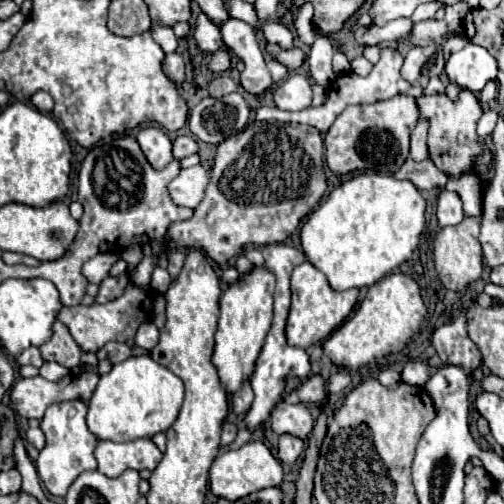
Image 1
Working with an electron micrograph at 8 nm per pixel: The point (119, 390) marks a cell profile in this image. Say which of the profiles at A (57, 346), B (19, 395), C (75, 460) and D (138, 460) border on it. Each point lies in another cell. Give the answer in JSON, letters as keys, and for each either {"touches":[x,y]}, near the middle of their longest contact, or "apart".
{"A":"apart","B":{"touches":[95,389]},"C":{"touches":[87,425]},"D":{"touches":[123,441]}}

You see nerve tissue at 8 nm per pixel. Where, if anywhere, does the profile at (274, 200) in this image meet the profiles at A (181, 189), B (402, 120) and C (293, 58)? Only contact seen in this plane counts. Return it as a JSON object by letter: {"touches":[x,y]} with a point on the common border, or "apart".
{"A":{"touches":[204,190]},"B":{"touches":[324,152]},"C":"apart"}

